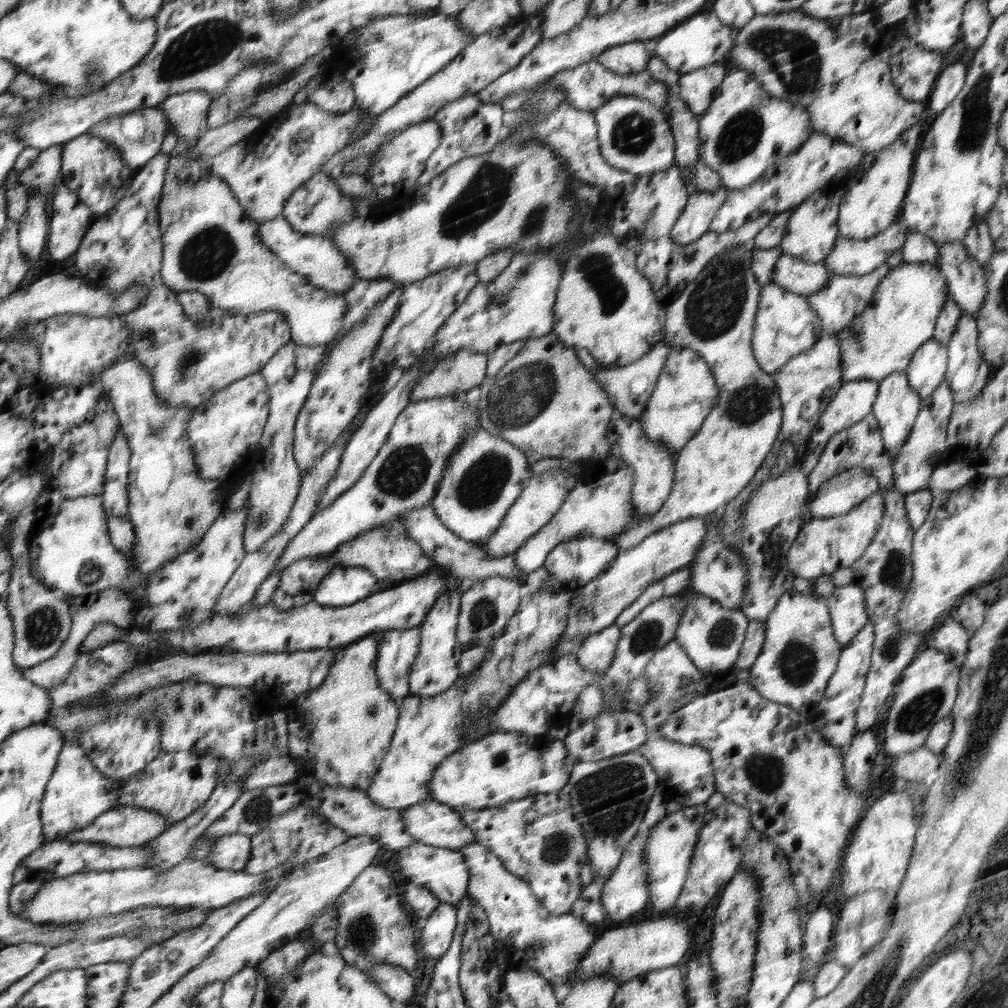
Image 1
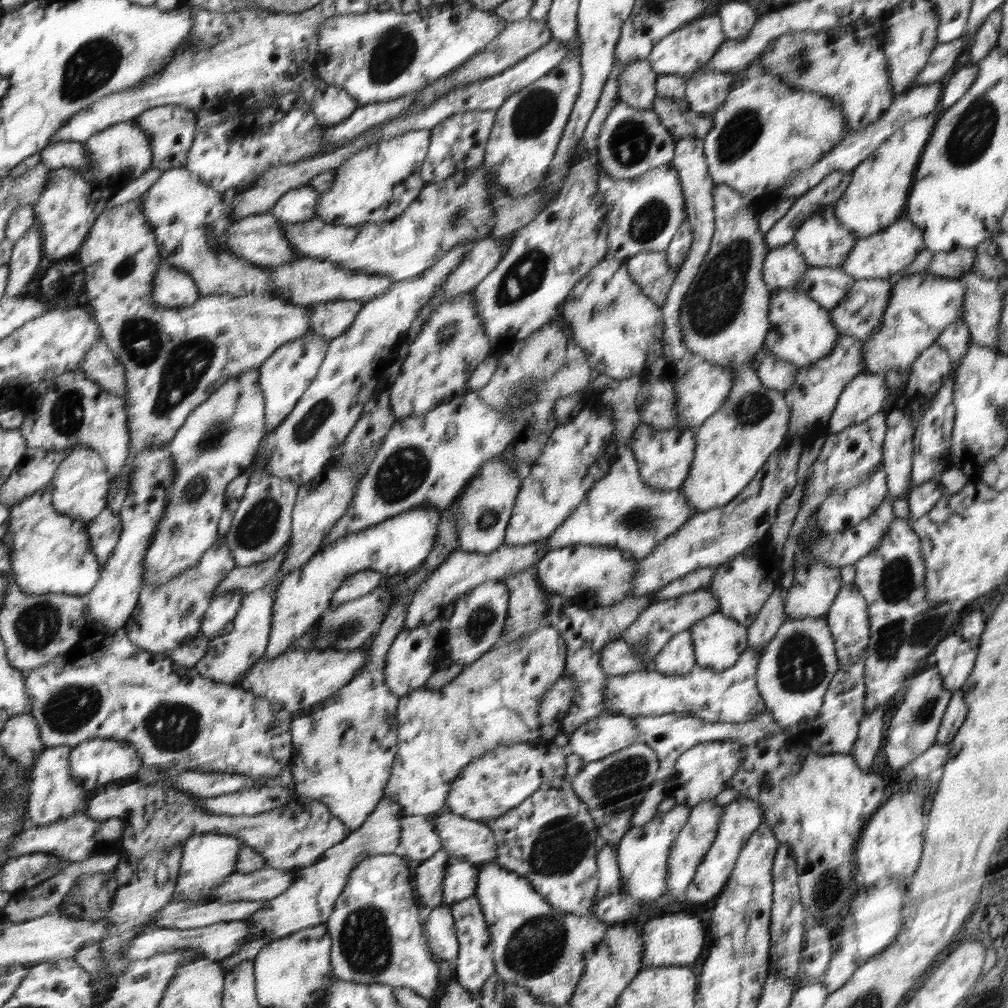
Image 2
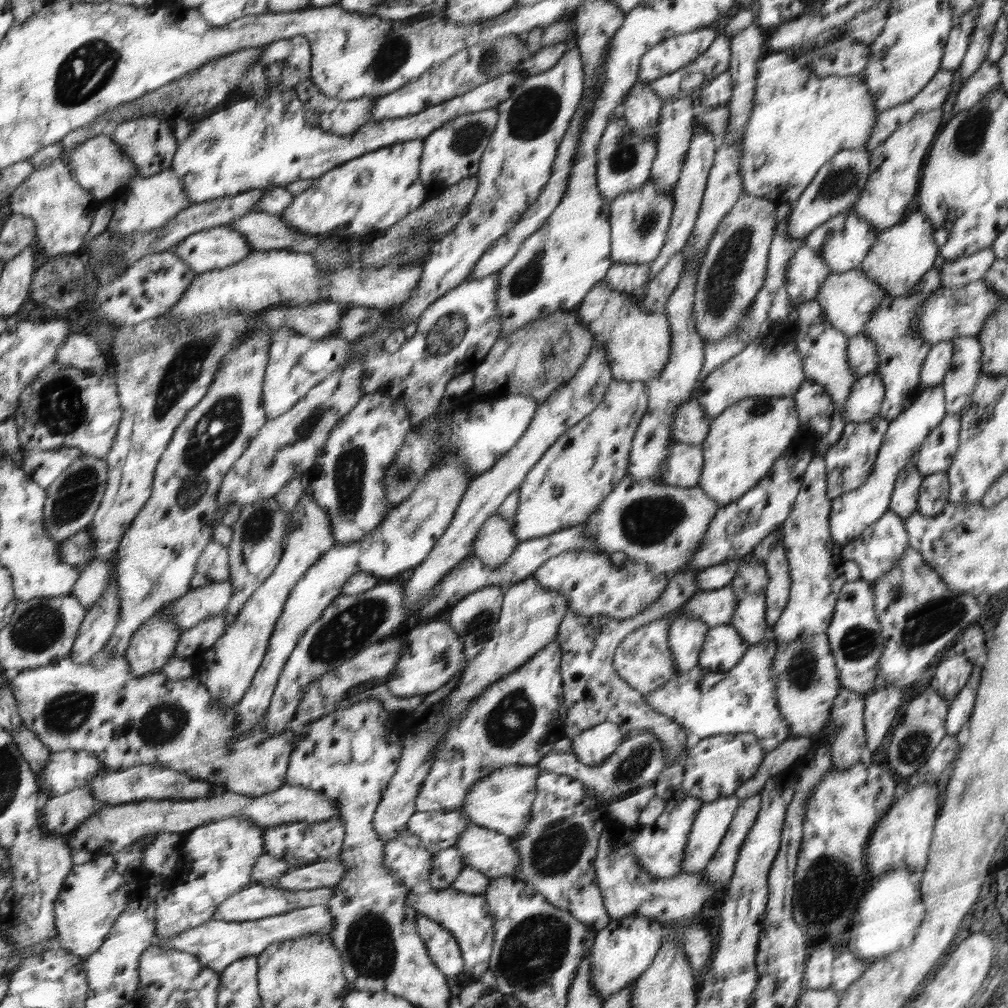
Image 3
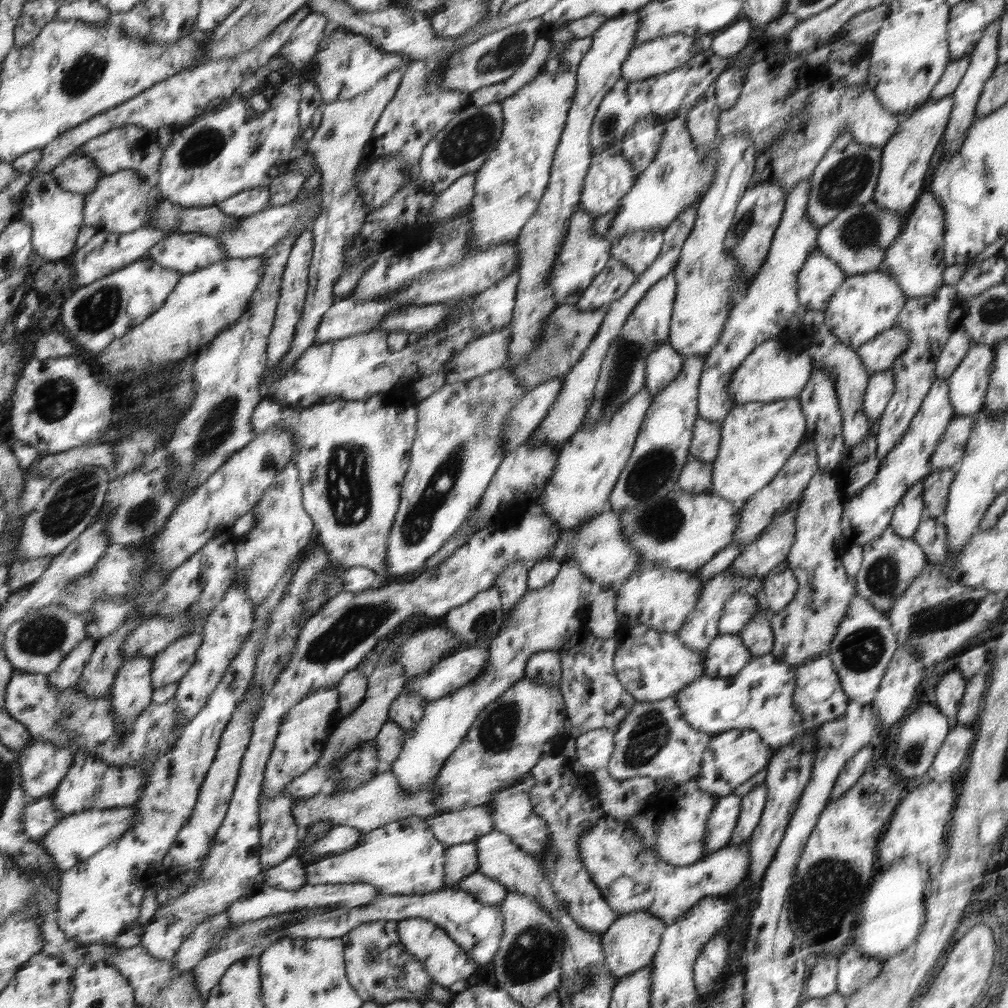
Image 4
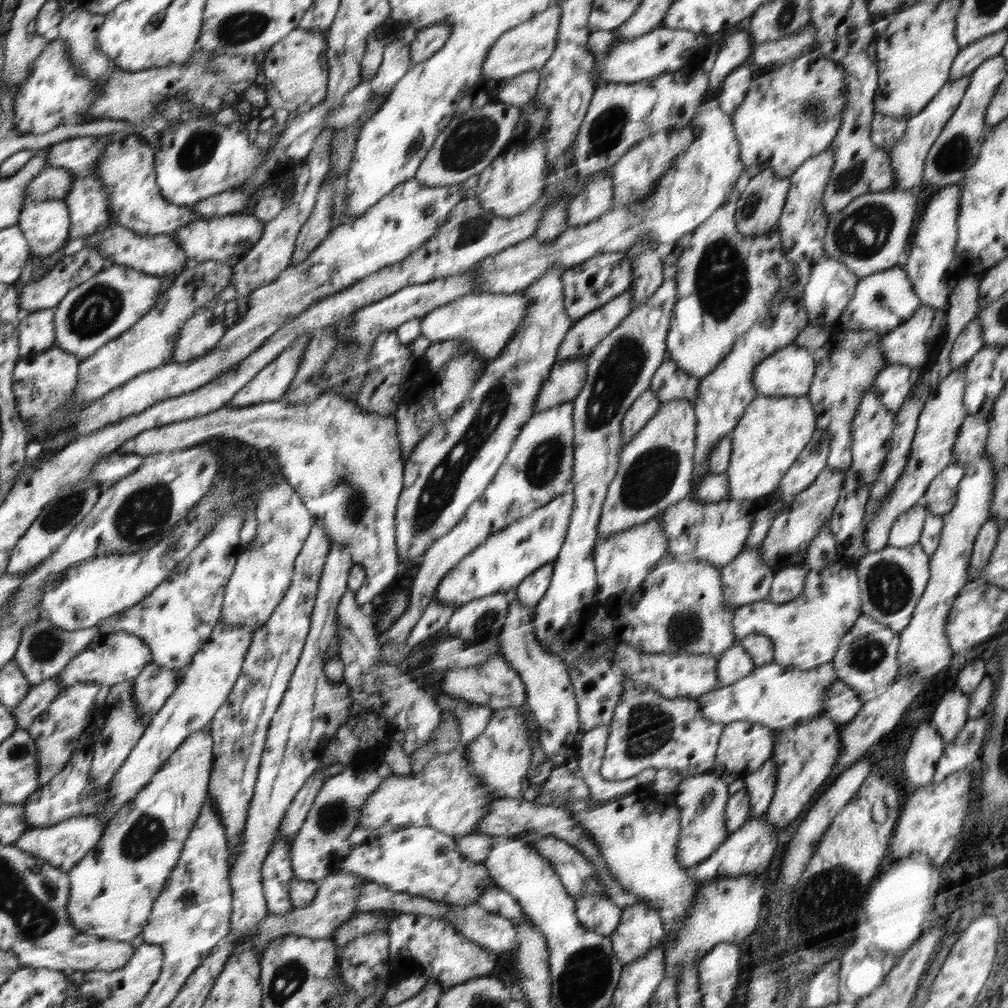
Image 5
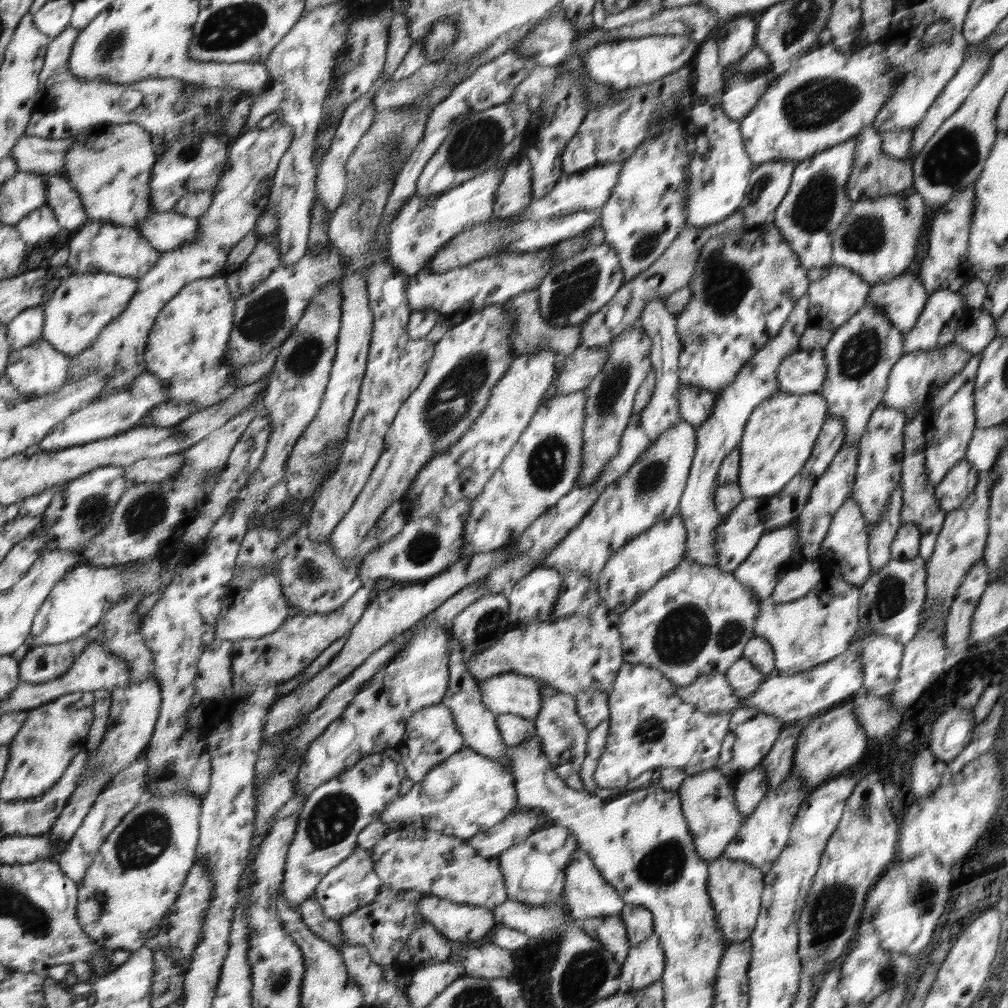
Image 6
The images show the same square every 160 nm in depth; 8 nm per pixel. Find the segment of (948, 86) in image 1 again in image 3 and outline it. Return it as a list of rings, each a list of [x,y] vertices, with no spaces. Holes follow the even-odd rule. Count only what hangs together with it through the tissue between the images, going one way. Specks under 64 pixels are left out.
[[[987,59],[980,66],[971,78],[964,80],[966,84],[960,88],[956,95],[956,104],[953,108],[956,112],[970,110],[977,102],[980,102],[985,96],[991,94],[1000,88],[1000,72],[996,63],[989,63]]]

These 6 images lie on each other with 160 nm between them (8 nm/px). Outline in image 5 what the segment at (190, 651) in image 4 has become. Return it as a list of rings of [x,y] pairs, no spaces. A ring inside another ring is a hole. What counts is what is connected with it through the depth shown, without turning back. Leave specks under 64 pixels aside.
[[[150,663],[135,678],[134,703],[137,712],[151,720],[162,709],[182,680],[182,670]]]

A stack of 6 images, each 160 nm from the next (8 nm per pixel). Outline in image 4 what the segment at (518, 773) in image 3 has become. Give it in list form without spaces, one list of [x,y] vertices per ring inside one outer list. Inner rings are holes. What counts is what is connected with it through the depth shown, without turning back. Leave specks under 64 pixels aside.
[[[528,772],[523,777],[517,778],[511,786],[503,786],[493,799],[486,804],[493,810],[494,830],[511,835],[513,843],[516,843],[524,851],[533,856],[539,856],[543,850],[547,850],[547,844],[551,836],[547,822],[541,815],[537,815],[534,812],[534,806],[531,802],[530,790],[536,784],[534,775]]]

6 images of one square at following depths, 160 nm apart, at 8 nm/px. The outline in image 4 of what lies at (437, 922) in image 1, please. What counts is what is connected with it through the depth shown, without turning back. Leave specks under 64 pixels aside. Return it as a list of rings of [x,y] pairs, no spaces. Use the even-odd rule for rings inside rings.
[[[408,918],[400,921],[398,924],[400,942],[403,942],[406,949],[414,954],[414,957],[425,964],[427,971],[431,974],[436,984],[444,988],[449,988],[454,982],[468,980],[468,978],[478,970],[475,962],[472,962],[471,956],[464,950],[442,927],[429,922],[426,918]]]

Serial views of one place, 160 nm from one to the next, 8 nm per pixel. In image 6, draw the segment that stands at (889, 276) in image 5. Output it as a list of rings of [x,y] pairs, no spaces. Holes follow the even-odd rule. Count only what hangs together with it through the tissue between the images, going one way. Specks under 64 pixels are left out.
[[[901,274],[890,282],[872,284],[867,302],[884,313],[900,332],[910,332],[921,317],[930,293],[921,280],[911,274]]]

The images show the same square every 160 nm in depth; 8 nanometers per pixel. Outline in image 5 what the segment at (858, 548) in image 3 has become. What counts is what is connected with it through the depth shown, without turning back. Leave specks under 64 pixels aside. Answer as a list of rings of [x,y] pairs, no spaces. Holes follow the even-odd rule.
[[[919,542],[904,548],[887,544],[879,552],[865,555],[856,567],[859,573],[859,586],[862,591],[862,613],[880,624],[885,624],[896,633],[906,629],[914,616],[916,606],[922,600],[923,593],[926,592],[927,582],[930,580],[931,574],[930,563],[930,556]]]

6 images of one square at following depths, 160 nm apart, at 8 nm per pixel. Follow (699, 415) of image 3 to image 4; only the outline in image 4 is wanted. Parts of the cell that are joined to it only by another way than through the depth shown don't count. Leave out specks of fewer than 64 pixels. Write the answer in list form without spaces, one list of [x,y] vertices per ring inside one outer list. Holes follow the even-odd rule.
[[[698,417],[690,447],[690,457],[698,461],[714,463],[720,447],[721,422]]]

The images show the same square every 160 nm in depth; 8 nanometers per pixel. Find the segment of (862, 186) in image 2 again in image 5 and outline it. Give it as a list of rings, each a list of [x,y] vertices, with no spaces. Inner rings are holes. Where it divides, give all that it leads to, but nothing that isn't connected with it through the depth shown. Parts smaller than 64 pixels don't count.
[[[969,76],[950,80],[930,104],[926,105],[915,117],[907,120],[906,132],[890,152],[892,168],[895,172],[895,186],[892,191],[911,191],[916,189],[916,186],[920,186],[920,180],[923,180],[925,172],[924,158],[927,158],[936,138],[946,128],[946,122],[950,120],[950,116],[954,116],[956,106],[962,103],[963,94],[967,92],[969,85],[971,85]]]

